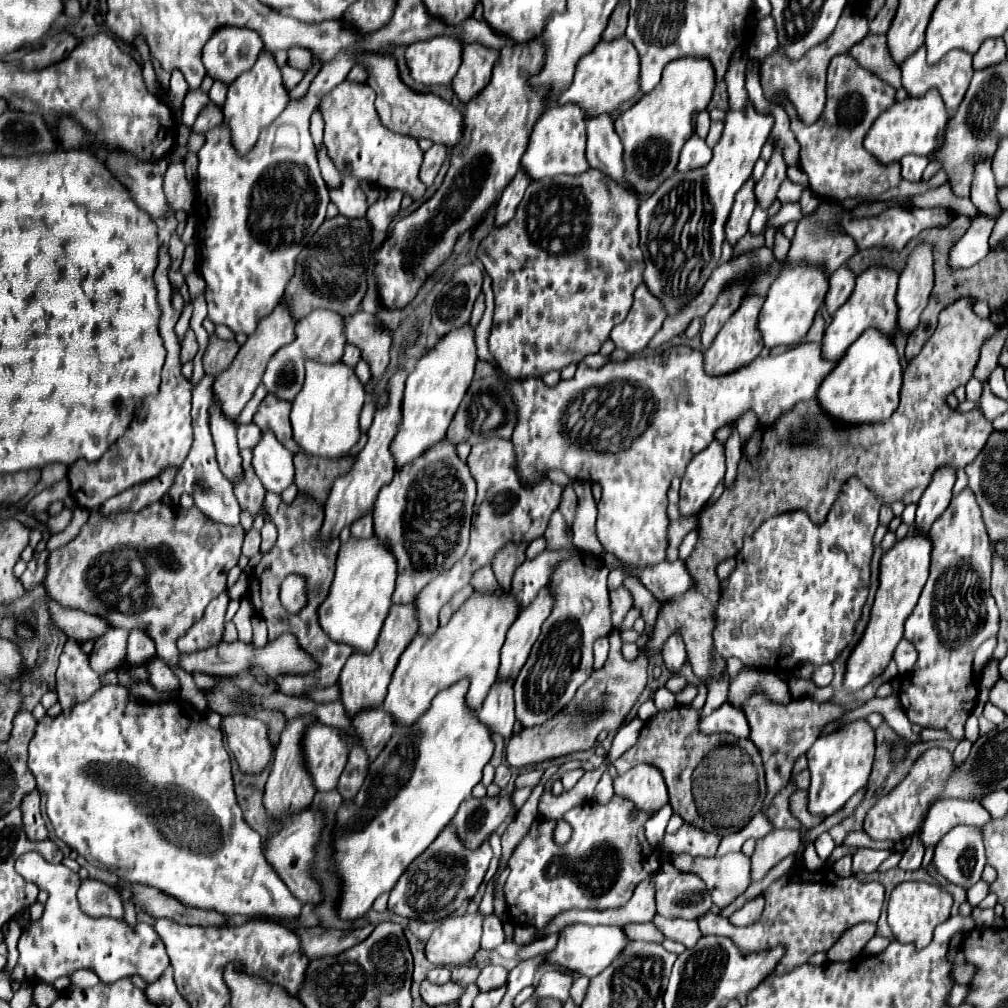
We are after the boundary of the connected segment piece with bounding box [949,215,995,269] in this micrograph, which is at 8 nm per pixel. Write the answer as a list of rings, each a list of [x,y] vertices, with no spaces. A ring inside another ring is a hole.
[[[979,215],[975,221],[971,221],[969,231],[951,249],[949,265],[953,269],[959,269],[959,267],[971,267],[971,265],[979,263],[989,253],[987,239],[991,235],[993,225],[995,225],[995,221],[985,215]]]

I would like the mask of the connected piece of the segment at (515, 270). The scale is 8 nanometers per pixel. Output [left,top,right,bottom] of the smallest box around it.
[477,169,645,379]

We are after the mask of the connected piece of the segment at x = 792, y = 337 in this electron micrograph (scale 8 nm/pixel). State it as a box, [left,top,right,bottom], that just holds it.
[757,263,829,349]

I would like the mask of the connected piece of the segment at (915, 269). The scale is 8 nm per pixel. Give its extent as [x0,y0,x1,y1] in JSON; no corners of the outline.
[897,245,933,335]

